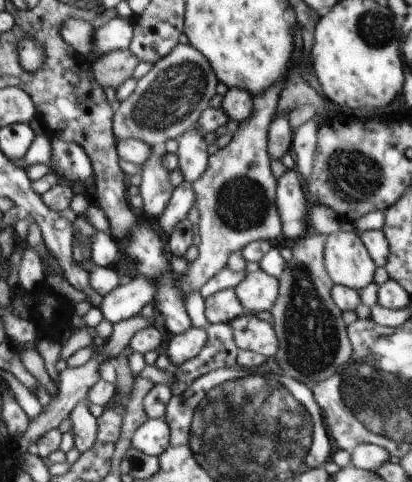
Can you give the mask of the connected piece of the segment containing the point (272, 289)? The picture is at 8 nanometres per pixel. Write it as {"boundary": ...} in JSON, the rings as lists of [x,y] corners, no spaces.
{"boundary":[[[262,270],[248,273],[248,276],[235,286],[234,292],[246,311],[269,311],[280,294],[278,279]]]}

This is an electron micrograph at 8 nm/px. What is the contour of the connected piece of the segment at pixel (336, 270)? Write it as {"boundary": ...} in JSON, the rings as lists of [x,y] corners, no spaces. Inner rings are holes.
{"boundary":[[[355,231],[327,235],[323,257],[334,285],[359,291],[374,283],[377,266]]]}

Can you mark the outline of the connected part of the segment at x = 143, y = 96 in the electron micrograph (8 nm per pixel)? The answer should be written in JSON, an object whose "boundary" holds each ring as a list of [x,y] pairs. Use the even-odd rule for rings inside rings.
{"boundary":[[[178,43],[168,56],[153,64],[152,70],[137,80],[137,85],[126,100],[119,102],[118,108],[113,111],[112,132],[116,140],[141,140],[151,148],[163,148],[167,140],[179,139],[187,130],[194,127],[198,118],[210,106],[210,99],[216,94],[218,85],[215,72],[212,72],[210,63],[204,54],[200,54],[190,43]]]}

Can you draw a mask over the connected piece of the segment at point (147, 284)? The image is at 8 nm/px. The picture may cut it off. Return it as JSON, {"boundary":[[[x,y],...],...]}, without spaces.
{"boundary":[[[138,276],[130,282],[122,282],[118,288],[113,288],[110,294],[103,296],[99,309],[104,320],[116,324],[139,314],[146,304],[154,300],[154,294],[154,282],[144,276]]]}

